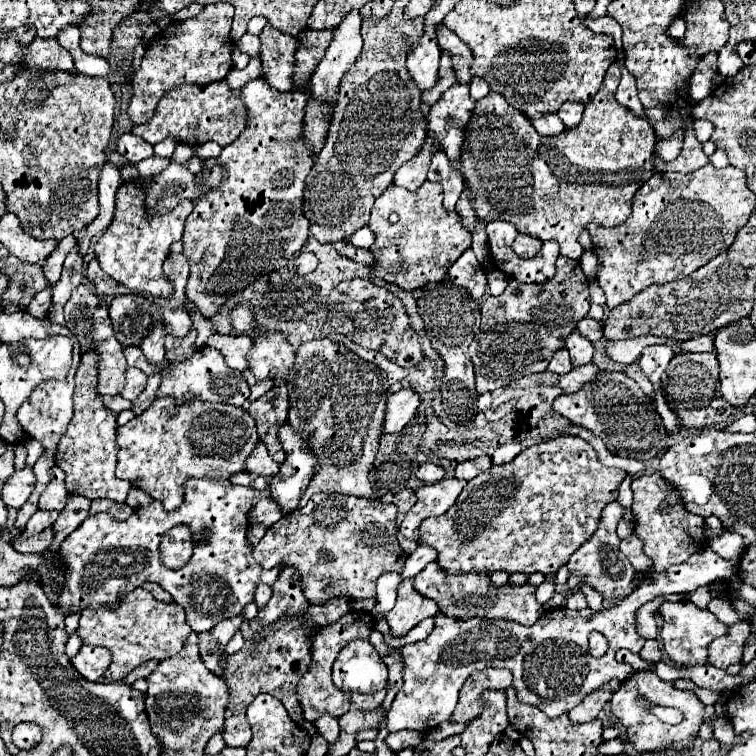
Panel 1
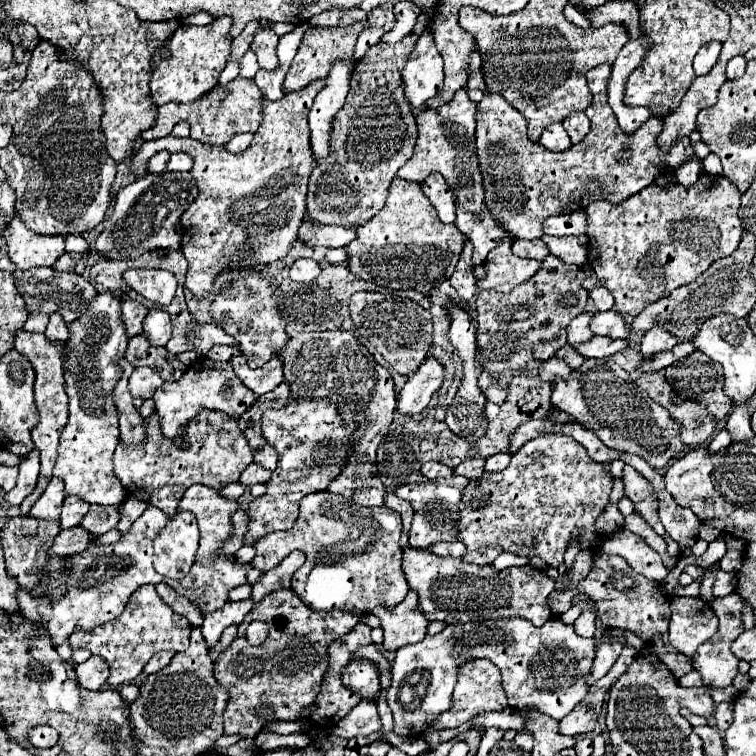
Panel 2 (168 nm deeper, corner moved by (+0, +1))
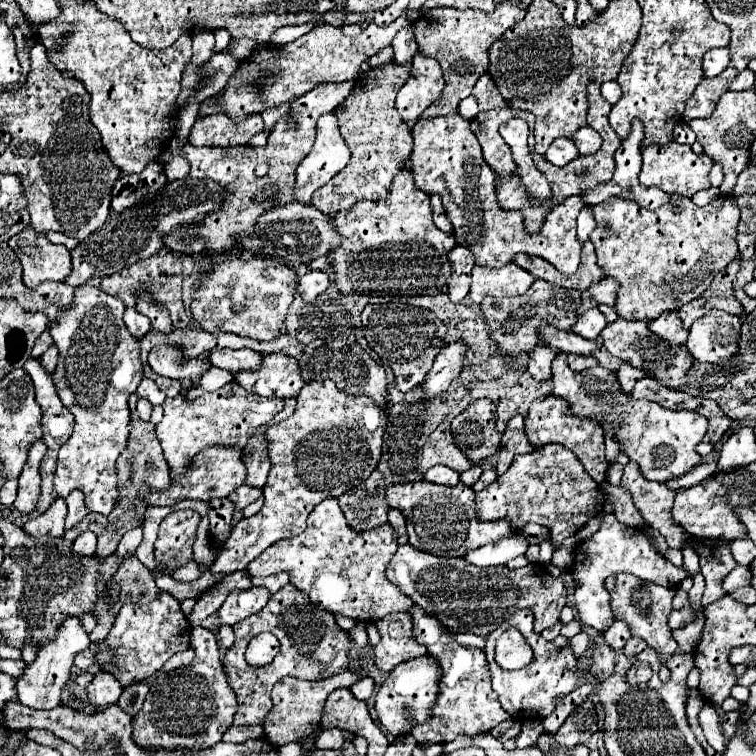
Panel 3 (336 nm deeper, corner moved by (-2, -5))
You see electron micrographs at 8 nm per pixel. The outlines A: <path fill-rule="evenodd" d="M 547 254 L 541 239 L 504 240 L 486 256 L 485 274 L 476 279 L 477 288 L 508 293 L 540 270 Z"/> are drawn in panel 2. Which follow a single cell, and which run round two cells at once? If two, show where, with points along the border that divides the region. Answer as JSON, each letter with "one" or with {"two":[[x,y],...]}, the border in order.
{"A":{"two":[[512,241],[510,249],[518,257],[537,259],[540,262]]}}

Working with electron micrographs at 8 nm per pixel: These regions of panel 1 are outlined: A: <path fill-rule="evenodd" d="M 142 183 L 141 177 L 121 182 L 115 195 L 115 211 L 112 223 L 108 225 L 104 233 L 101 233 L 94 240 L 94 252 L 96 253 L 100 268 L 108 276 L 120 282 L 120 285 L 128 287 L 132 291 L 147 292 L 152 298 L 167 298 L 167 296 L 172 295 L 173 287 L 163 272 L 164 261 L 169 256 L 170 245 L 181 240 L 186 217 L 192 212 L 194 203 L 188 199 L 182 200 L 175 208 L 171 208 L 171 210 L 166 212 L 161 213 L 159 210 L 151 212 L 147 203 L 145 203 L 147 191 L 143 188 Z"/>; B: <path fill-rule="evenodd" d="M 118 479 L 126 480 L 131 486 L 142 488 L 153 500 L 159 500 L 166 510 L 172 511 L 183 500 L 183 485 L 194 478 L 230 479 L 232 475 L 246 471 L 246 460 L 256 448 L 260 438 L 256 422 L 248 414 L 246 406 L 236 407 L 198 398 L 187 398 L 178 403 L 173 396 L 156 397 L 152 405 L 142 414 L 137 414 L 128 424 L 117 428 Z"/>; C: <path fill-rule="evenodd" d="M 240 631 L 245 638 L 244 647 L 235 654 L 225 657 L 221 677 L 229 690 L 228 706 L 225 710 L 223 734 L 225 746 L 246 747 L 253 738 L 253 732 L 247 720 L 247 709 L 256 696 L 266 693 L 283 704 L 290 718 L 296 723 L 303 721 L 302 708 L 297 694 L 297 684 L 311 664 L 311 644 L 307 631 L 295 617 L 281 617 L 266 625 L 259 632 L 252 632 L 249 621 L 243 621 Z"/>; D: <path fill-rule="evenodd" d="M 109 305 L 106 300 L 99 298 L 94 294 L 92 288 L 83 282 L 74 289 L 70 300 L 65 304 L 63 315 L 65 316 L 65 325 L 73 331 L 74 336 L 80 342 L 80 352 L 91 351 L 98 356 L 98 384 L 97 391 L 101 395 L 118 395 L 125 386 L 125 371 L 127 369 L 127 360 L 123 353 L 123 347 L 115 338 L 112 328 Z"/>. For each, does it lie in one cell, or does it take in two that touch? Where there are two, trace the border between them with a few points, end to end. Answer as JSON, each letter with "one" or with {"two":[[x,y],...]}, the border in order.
{"A":"one","B":"one","C":"one","D":"one"}

